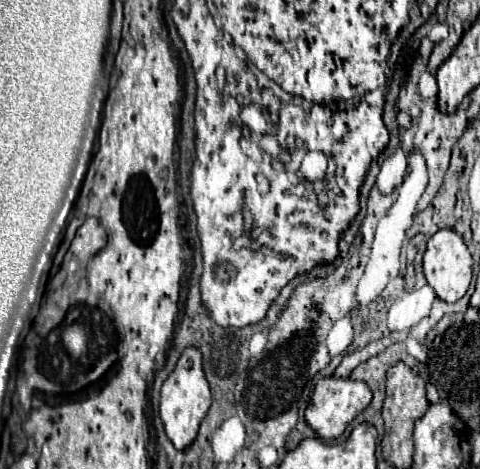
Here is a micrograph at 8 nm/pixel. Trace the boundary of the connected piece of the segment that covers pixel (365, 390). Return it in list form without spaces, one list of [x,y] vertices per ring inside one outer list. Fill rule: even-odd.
[[[335,376],[321,378],[317,382],[313,398],[305,410],[305,420],[321,438],[335,440],[345,432],[347,424],[371,404],[371,398],[373,398],[373,394],[365,382],[351,380],[351,378],[335,378]]]

